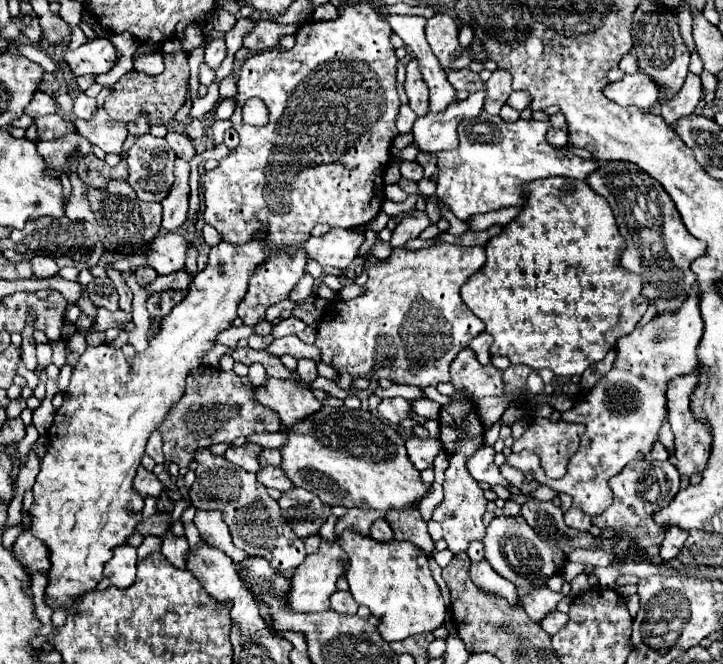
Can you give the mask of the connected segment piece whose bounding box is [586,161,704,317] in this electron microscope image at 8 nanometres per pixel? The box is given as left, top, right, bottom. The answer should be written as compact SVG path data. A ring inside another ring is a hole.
M602 161L586 181L598 195L606 197L614 211L616 225L626 241L620 263L642 277L642 295L654 303L656 317L664 313L672 315L696 285L696 275L690 271L690 265L704 255L704 243L688 235L670 195L638 165L626 161Z

